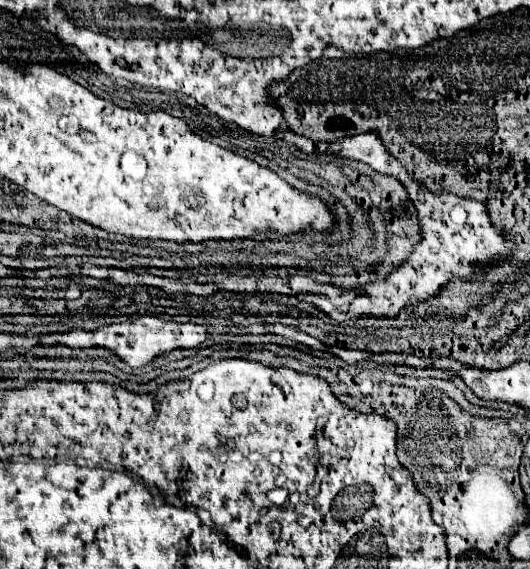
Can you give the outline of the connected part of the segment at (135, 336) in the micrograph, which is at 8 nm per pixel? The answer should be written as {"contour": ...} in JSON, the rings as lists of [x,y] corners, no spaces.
{"contour":[[[139,316],[133,322],[123,322],[123,324],[111,324],[105,328],[97,328],[93,332],[83,330],[79,326],[73,326],[69,332],[55,332],[43,336],[43,344],[67,344],[73,348],[85,348],[85,346],[105,346],[113,350],[113,354],[121,356],[123,360],[129,362],[129,366],[139,368],[145,366],[149,360],[159,356],[161,352],[173,350],[173,348],[197,348],[203,344],[203,340],[209,336],[207,326],[201,324],[191,324],[191,322],[165,322],[157,316]]]}

